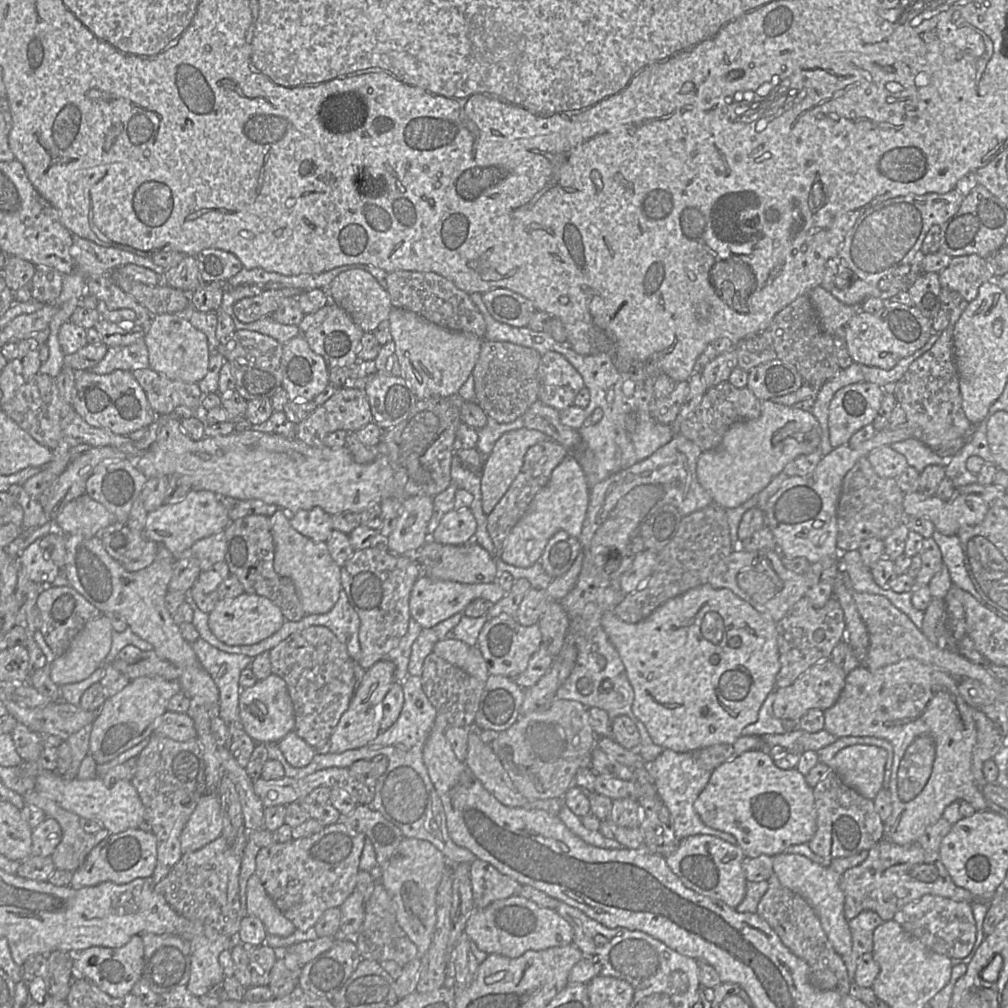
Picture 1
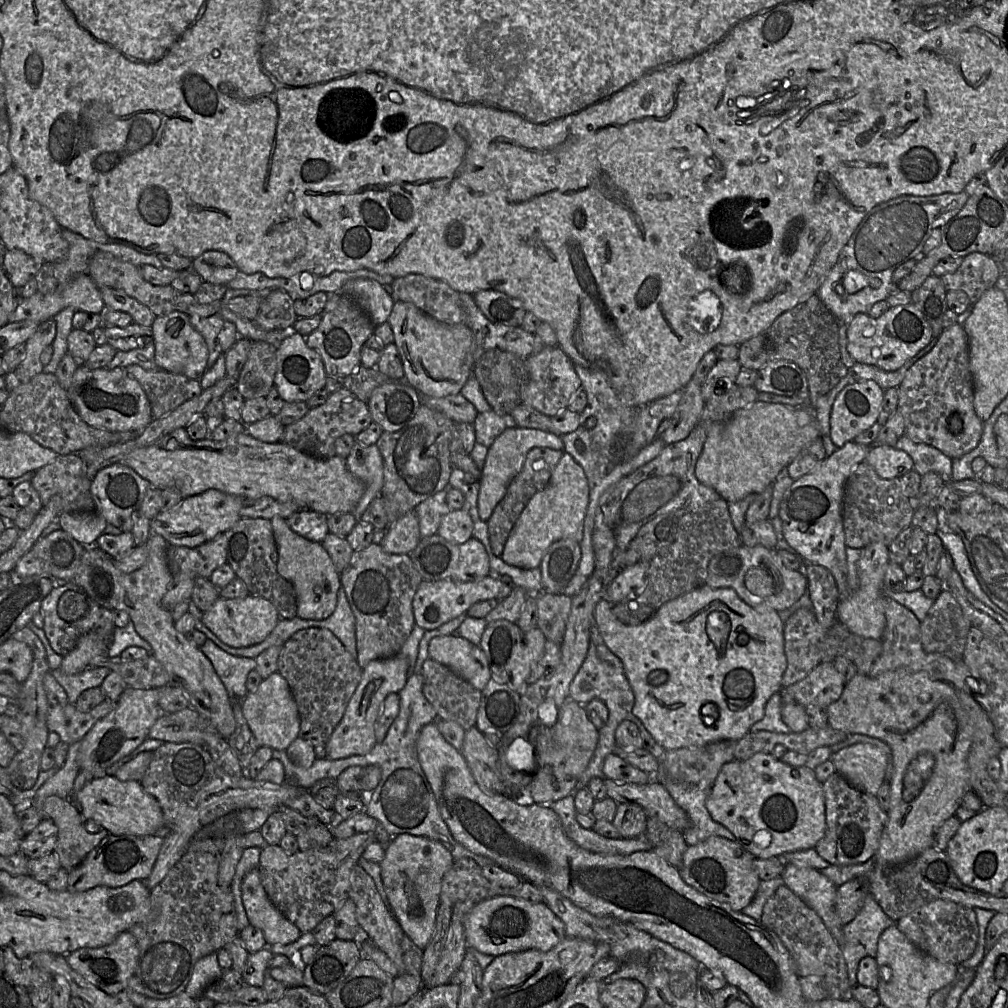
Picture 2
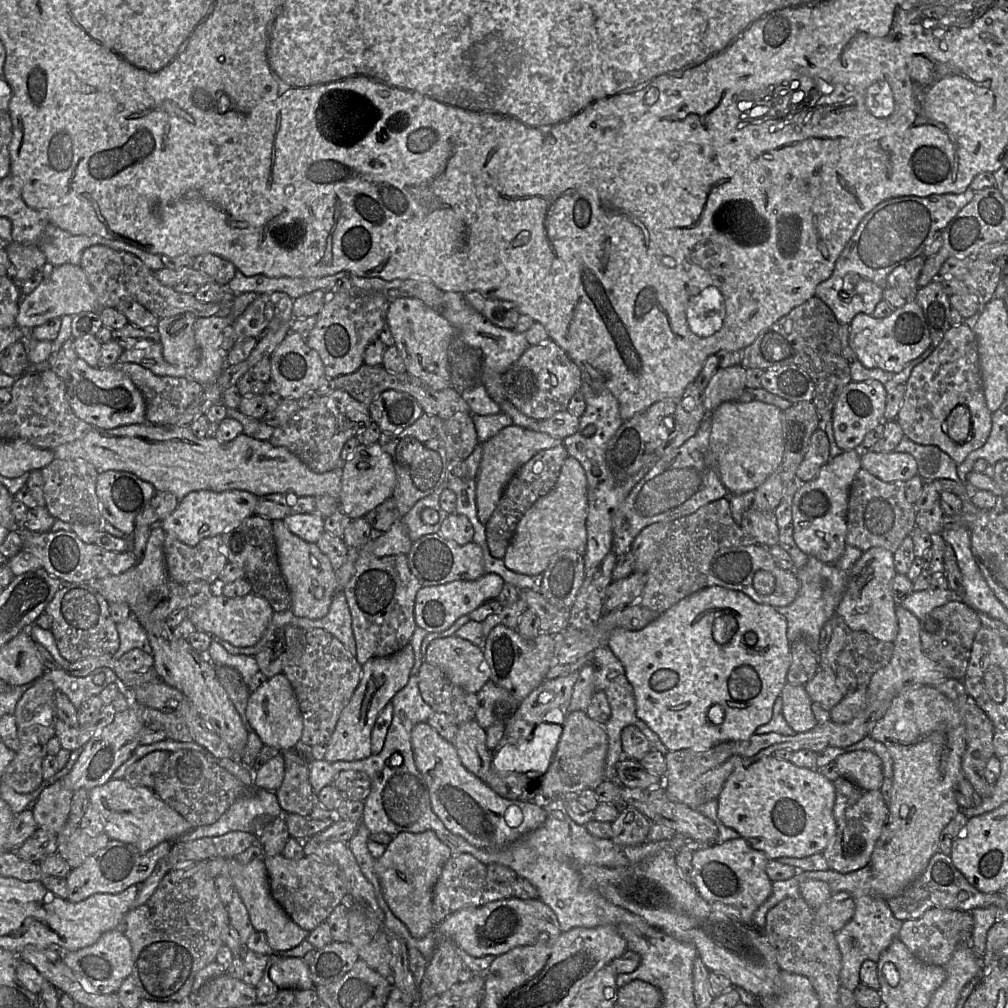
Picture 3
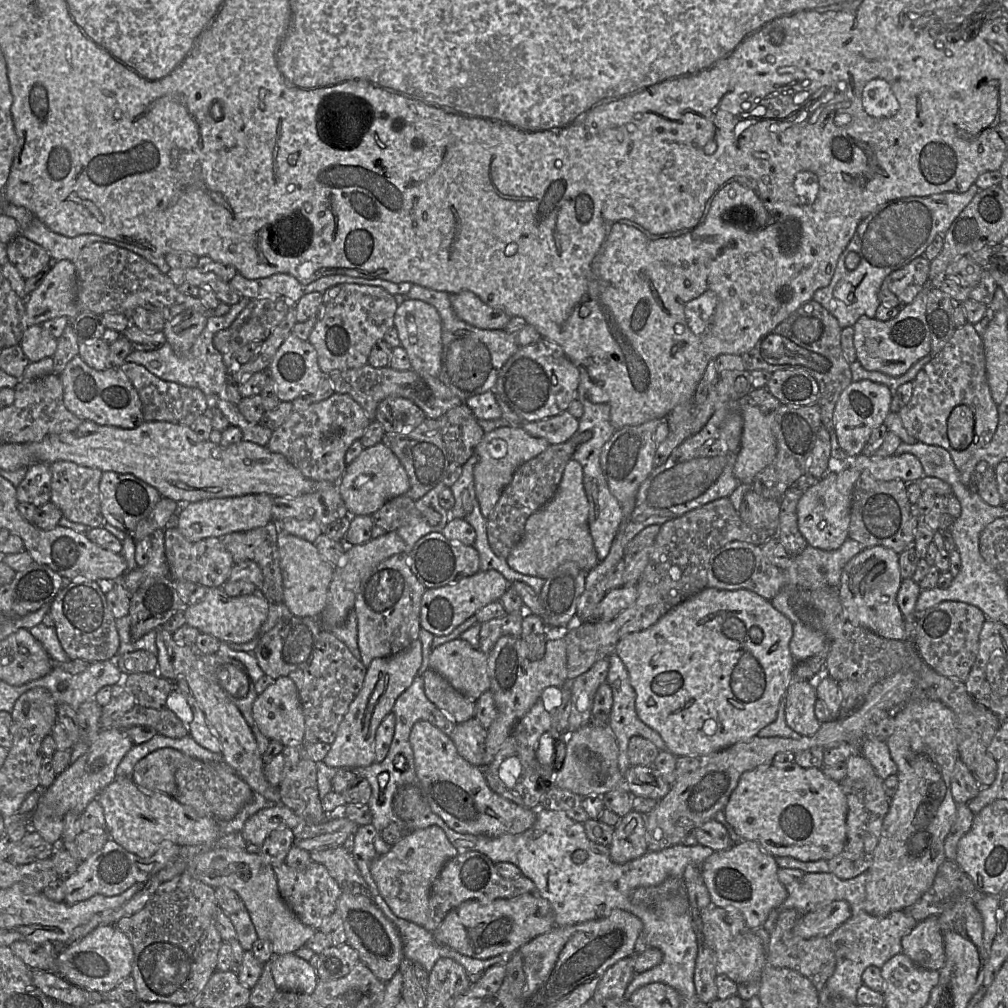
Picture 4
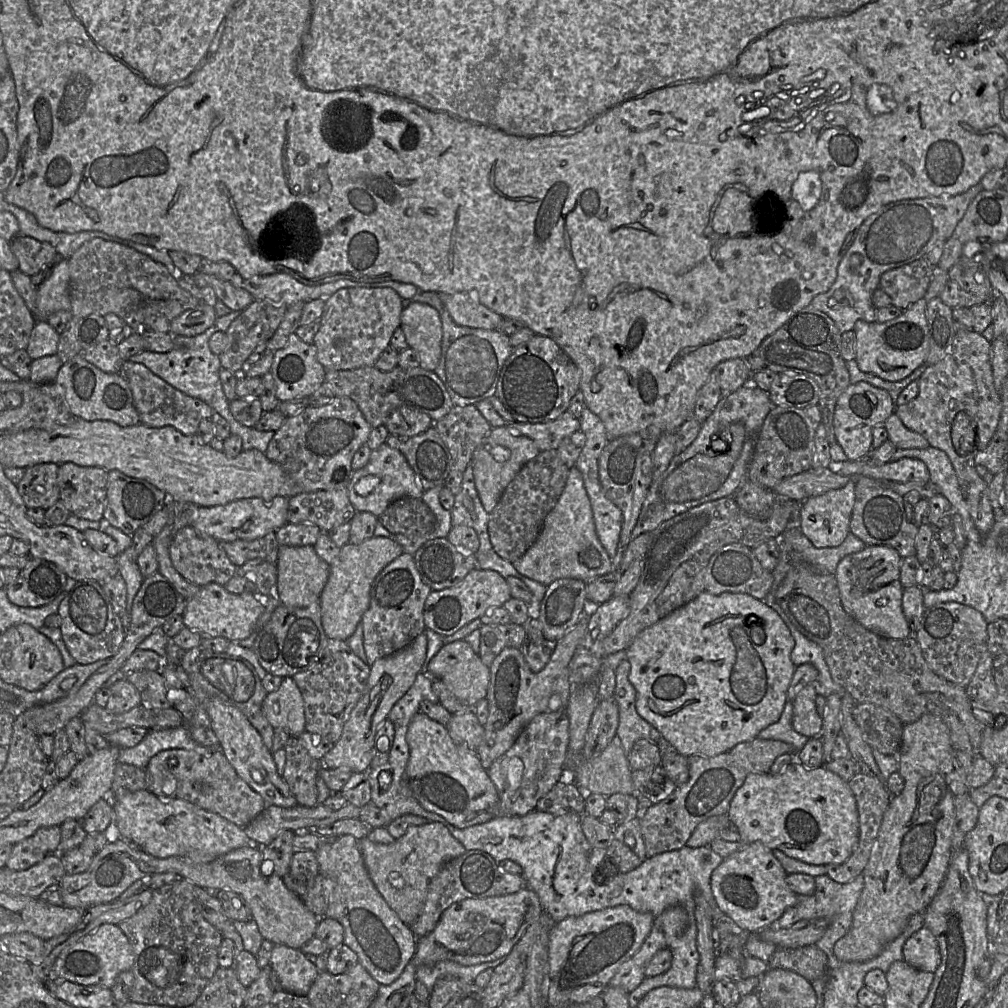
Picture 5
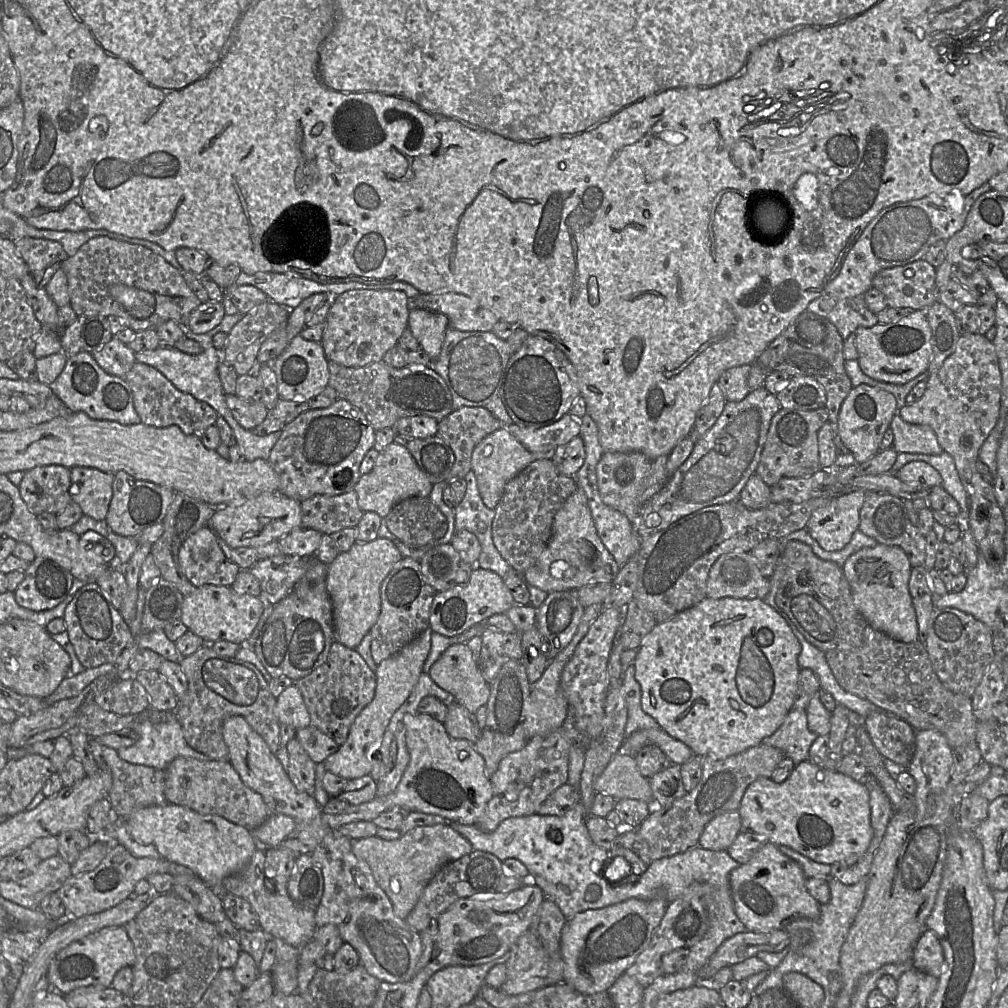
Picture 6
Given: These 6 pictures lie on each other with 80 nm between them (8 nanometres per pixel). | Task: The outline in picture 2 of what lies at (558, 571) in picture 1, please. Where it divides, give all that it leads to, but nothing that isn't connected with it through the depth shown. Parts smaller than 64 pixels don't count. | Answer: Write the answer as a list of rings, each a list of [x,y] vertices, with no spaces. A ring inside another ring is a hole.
[[[568,538],[553,542],[540,565],[542,591],[563,594],[578,569],[581,555],[579,542]]]

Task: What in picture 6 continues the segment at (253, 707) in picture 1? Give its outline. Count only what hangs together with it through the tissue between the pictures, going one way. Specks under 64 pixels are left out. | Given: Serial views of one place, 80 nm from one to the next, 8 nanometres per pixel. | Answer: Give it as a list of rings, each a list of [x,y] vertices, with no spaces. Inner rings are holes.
[[[295,684],[287,687],[276,698],[274,714],[279,723],[291,725],[296,730],[310,725],[310,715]]]

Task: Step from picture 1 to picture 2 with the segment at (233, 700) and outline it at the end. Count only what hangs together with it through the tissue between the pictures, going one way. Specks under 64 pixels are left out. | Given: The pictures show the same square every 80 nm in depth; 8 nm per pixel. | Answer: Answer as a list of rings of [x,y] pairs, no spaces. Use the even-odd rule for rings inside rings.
[[[209,639],[200,649],[211,661],[229,697],[242,701],[248,693],[246,680],[249,672],[255,670],[256,659],[231,655]]]

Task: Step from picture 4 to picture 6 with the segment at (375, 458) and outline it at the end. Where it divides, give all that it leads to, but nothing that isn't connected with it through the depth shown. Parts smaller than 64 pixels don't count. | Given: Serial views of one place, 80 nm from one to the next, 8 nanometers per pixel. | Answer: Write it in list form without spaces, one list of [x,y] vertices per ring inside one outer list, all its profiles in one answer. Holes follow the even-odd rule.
[[[392,442],[379,453],[372,470],[360,476],[354,490],[360,509],[363,512],[375,512],[383,519],[402,499],[412,496],[428,497],[432,487],[433,484],[421,472],[411,453]]]

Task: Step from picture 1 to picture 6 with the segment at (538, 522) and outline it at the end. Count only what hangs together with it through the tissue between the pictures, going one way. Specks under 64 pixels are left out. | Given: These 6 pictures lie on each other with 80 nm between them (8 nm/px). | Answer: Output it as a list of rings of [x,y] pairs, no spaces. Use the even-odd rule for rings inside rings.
[[[577,488],[556,513],[551,537],[536,562],[524,573],[524,580],[550,593],[578,589],[589,582],[612,582],[620,568],[598,536],[584,491]]]

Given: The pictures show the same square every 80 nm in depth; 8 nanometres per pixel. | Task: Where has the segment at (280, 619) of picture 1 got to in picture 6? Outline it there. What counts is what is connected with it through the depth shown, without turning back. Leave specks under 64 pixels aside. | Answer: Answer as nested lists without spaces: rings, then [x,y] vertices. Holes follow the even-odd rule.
[[[205,584],[184,596],[180,619],[188,630],[200,636],[206,644],[218,640],[242,644],[254,632],[264,604],[259,597],[237,594],[231,586]]]

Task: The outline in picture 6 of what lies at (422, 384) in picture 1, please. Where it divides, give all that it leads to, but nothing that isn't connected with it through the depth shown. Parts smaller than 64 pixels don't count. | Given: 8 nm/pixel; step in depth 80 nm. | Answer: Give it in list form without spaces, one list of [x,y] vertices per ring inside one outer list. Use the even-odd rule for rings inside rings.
[[[415,307],[409,311],[408,328],[431,362],[440,354],[447,327],[448,318],[442,313]]]

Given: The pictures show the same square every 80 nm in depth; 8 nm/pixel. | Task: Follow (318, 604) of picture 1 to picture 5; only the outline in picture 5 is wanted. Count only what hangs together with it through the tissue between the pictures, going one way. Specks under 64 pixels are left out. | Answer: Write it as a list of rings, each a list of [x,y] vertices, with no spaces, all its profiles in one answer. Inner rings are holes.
[[[279,545],[277,570],[277,591],[283,605],[304,608],[320,602],[320,596],[328,580],[330,564],[316,554],[314,546]]]

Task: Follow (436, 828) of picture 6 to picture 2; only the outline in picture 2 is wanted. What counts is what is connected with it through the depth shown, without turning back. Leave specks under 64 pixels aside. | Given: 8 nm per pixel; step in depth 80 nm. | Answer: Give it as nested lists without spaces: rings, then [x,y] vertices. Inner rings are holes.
[[[400,834],[387,845],[385,857],[380,863],[381,878],[392,914],[404,934],[422,950],[433,936],[442,879],[453,862],[452,854],[440,842],[423,836]]]

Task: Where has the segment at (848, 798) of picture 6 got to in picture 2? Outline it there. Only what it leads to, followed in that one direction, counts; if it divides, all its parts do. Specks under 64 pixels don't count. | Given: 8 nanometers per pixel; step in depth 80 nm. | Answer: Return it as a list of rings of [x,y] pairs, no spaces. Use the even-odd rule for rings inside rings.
[[[758,753],[747,760],[723,765],[711,786],[705,805],[711,818],[733,833],[744,849],[757,859],[815,848],[826,831],[823,783],[817,780],[814,770],[804,765],[791,766],[771,754]]]

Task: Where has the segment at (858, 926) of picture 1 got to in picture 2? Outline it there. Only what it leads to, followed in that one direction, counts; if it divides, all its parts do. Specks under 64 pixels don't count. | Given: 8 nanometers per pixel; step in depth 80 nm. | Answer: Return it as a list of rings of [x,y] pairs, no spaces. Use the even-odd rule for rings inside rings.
[[[867,895],[856,917],[843,926],[842,952],[846,962],[849,984],[856,986],[859,963],[864,957],[877,955],[882,932],[896,924],[871,895]]]

